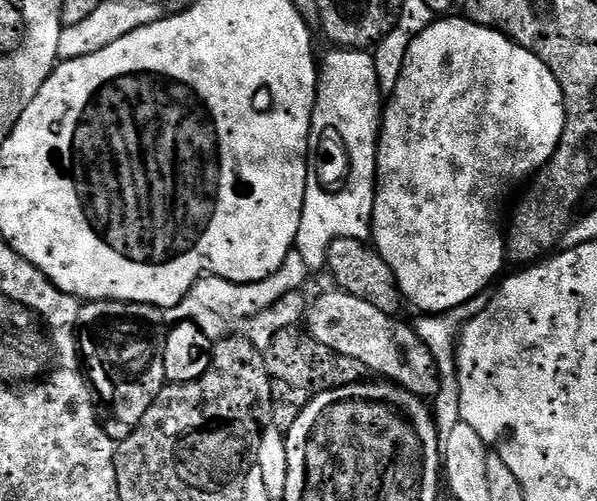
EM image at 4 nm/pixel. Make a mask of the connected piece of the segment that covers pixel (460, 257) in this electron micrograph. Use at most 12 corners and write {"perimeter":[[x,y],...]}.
{"perimeter":[[463,16],[410,44],[371,241],[424,314],[506,266],[554,156],[542,59]]}

